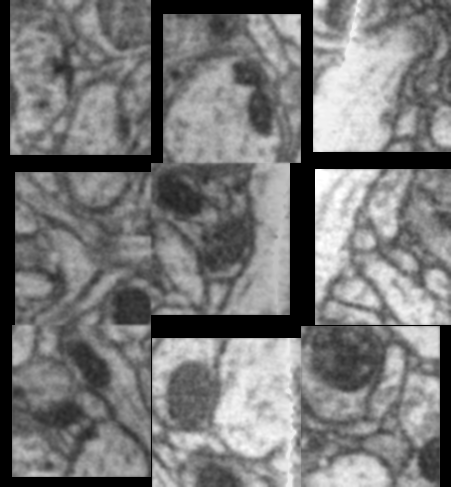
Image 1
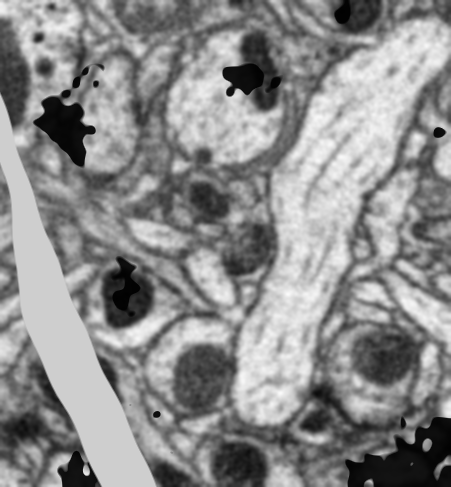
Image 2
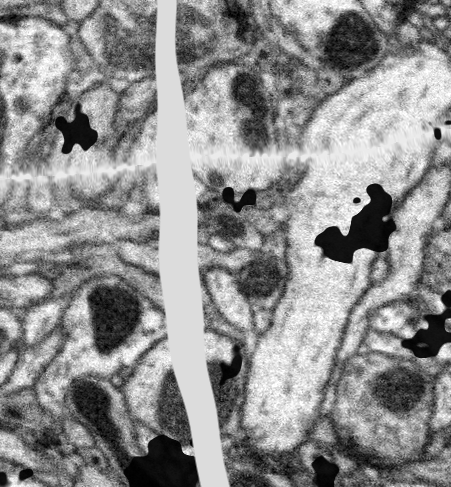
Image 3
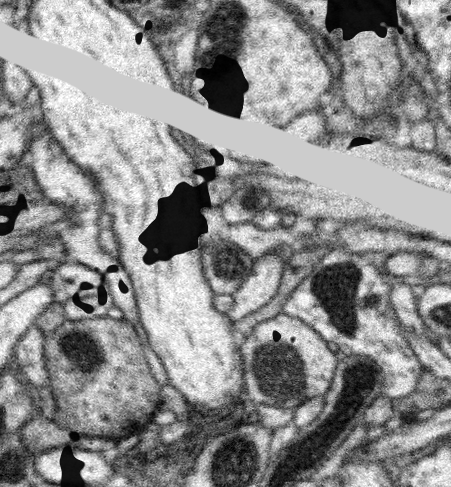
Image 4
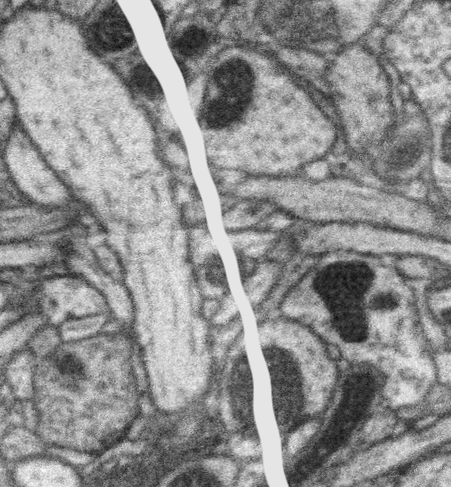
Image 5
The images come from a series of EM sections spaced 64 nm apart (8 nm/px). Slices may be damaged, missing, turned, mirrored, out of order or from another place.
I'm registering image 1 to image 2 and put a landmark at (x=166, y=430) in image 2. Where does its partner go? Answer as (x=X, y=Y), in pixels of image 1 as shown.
(x=157, y=451)

